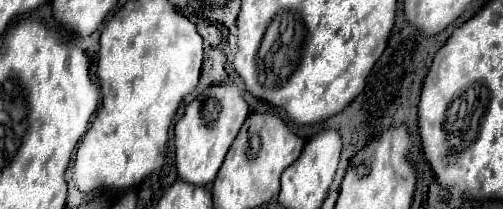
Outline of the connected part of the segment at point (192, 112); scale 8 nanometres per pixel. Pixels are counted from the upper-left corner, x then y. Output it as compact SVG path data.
M220 83L204 89L184 107L182 117L174 125L174 145L176 145L176 169L182 181L194 185L210 185L236 137L242 123L248 117L248 105L240 89L232 83Z

